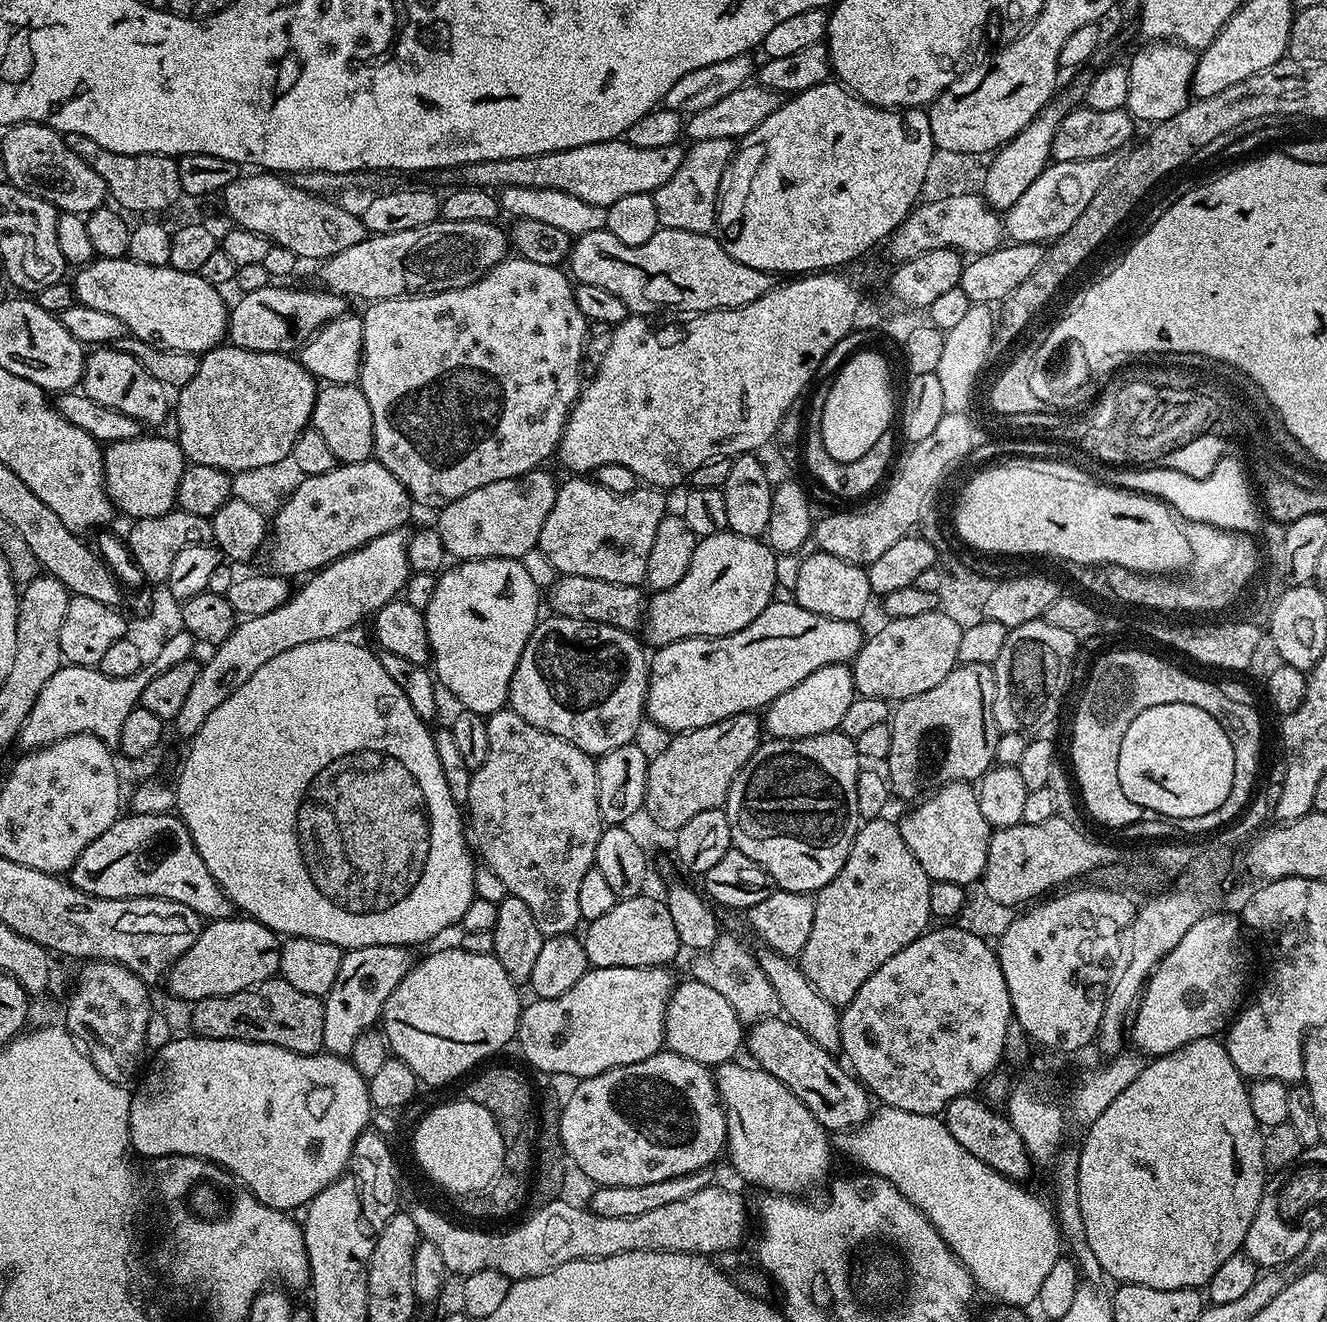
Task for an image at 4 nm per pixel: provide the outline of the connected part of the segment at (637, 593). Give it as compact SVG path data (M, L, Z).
M557 575L546 592L546 604L553 613L566 618L609 624L615 628L636 630L641 627L646 611L645 589L635 584L602 582L602 578Z

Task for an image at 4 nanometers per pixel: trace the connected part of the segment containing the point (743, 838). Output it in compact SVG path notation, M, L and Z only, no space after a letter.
M839 730L818 734L810 738L794 738L793 740L778 740L768 738L761 743L759 748L754 750L754 754L738 770L734 782L728 791L728 798L724 801L724 813L730 818L730 834L732 843L746 858L754 858L758 866L762 866L772 877L773 885L777 889L785 892L806 892L815 894L819 892L822 886L826 886L842 870L846 858L850 854L850 846L856 837L856 831L860 829L862 823L858 814L858 774L862 767L862 758L856 752L856 742L853 737L846 735Z

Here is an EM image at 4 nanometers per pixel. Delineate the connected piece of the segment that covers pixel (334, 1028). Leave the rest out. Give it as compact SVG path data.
M366 946L344 952L338 978L334 978L334 986L330 986L327 996L323 997L323 1051L347 1057L358 1034L368 1031L383 1017L386 998L394 994L394 986L406 978L413 966L414 956L408 952L411 951L404 946Z

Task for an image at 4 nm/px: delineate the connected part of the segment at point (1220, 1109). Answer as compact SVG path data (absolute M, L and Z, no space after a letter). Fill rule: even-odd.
M1219 1039L1195 1040L1164 1056L1157 1056L1148 1063L1152 1064L1144 1064L1140 1073L1124 1085L1122 1094L1118 1094L1118 1098L1114 1098L1114 1102L1110 1102L1106 1110L1095 1113L1096 1121L1089 1126L1088 1133L1084 1136L1084 1144L1079 1145L1078 1202L1082 1202L1082 1222L1086 1222L1086 1238L1090 1242L1090 1250L1094 1250L1098 1262L1102 1262L1105 1277L1113 1281L1116 1279L1120 1284L1154 1286L1154 1290L1200 1290L1210 1282L1210 1278L1214 1278L1214 1270L1218 1270L1218 1266L1222 1266L1226 1258L1243 1249L1246 1230L1250 1230L1250 1222L1254 1222L1258 1202L1266 1191L1262 1129L1254 1118L1254 1113L1250 1111L1245 1077L1240 1075L1234 1062L1230 1062L1230 1054Z

